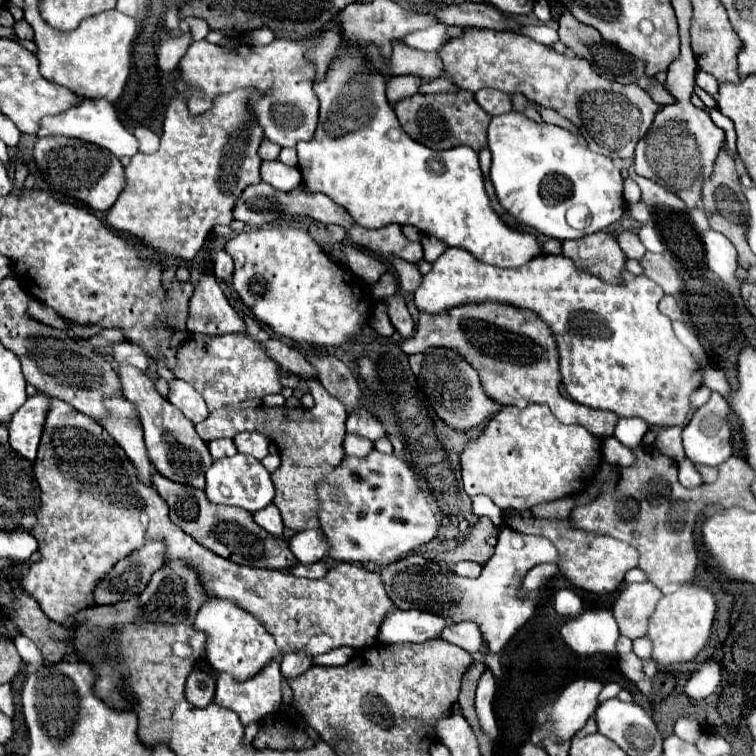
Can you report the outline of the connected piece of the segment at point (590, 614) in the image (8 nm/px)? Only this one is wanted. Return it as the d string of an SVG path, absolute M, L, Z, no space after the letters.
M589 608L567 620L561 626L560 635L575 654L593 656L607 652L607 656L617 656L615 644L619 628L611 612L605 608Z

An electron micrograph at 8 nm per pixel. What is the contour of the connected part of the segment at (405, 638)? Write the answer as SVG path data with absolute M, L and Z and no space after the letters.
M397 610L385 614L377 642L383 644L399 644L399 642L413 642L421 644L429 638L439 638L439 632L443 626L449 626L449 622L443 616L437 616L433 612L423 610Z

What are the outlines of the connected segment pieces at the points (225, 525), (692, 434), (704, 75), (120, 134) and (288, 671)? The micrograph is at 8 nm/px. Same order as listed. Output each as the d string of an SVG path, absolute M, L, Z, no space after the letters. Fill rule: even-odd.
M157 472L153 474L153 486L159 492L159 496L169 506L169 518L175 526L179 526L183 532L187 532L197 544L203 544L213 554L227 558L235 564L245 564L253 568L271 568L271 570L283 570L287 564L295 564L295 556L289 550L287 542L279 536L273 536L271 532L263 530L255 520L253 514L235 508L235 506L217 506L207 500L203 490L197 488L185 488L181 484L175 484L171 480L163 480Z
M713 392L709 402L701 408L695 410L691 422L683 428L683 448L687 458L693 464L705 464L705 466L719 466L733 454L733 442L731 442L731 424L729 424L729 404L727 400L719 394Z
M699 70L699 72L697 72L695 82L697 82L697 86L699 86L699 88L703 88L705 92L709 92L711 96L717 96L717 86L719 86L719 82L717 82L717 80L715 80L715 76L711 76L709 72Z
M83 100L81 106L77 108L69 108L57 116L45 116L41 120L41 128L37 132L39 138L45 136L65 136L65 138L79 138L85 142L93 142L101 148L107 148L109 152L113 152L117 158L121 156L135 156L137 154L137 140L135 136L117 120L115 108L111 102L107 100Z
M283 654L281 658L281 674L285 680L297 678L303 672L311 668L311 656L295 656L295 654Z

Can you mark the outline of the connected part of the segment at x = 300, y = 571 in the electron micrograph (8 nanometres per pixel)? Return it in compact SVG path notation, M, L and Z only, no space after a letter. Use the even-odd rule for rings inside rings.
M319 560L315 564L307 564L307 566L295 564L295 568L291 568L289 572L293 576L303 576L303 578L323 578L327 574L327 570L329 570L329 564L325 560Z

